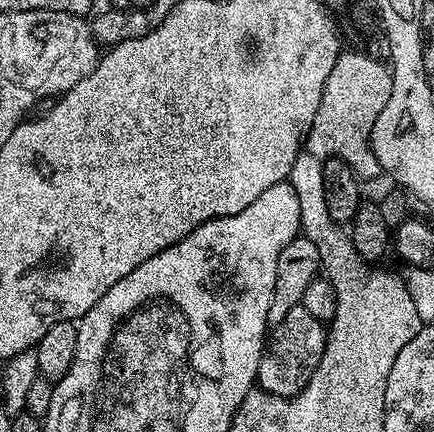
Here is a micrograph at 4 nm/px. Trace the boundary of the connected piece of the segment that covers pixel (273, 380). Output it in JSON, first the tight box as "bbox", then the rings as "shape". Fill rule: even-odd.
{"bbox":[257,304,327,397],"shape":[[[302,304],[292,307],[292,311],[288,311],[288,315],[284,315],[284,319],[280,319],[280,323],[276,323],[265,338],[257,388],[263,393],[281,397],[295,397],[297,393],[304,391],[326,350],[327,332],[324,322],[316,319],[316,315],[304,311]]]}

